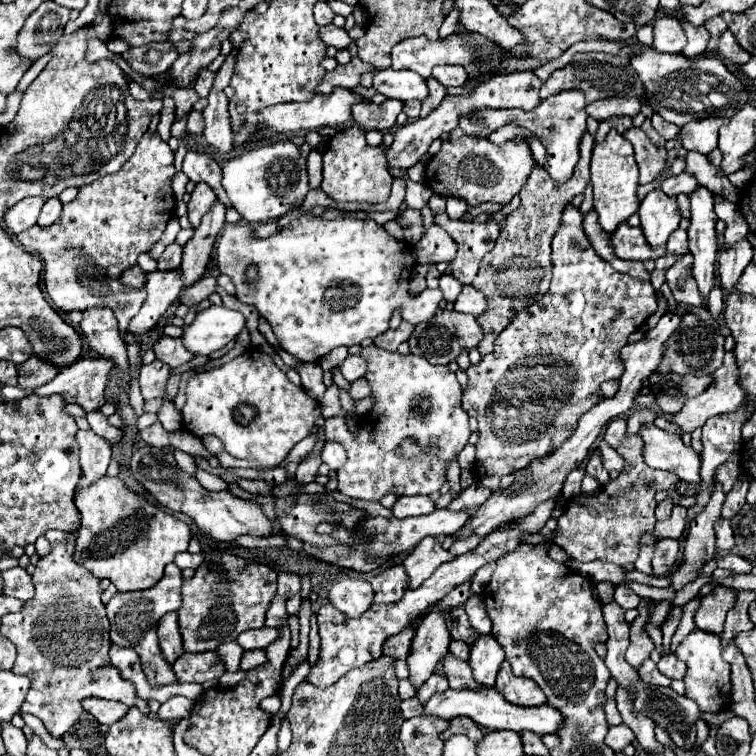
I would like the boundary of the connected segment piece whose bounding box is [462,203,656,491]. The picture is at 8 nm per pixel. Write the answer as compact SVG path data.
M570 203L566 205L564 213L562 213L562 223L552 239L552 281L550 281L550 289L548 293L532 303L528 309L520 311L514 321L498 335L496 339L496 345L494 345L494 351L490 355L484 355L482 361L478 365L470 365L468 367L468 387L464 389L464 397L462 397L462 407L466 409L468 415L476 417L478 419L478 431L480 431L480 439L476 443L476 463L474 463L474 473L478 477L478 481L488 487L488 489L496 489L500 485L500 477L506 475L506 473L512 473L512 471L518 471L522 467L526 467L532 459L536 457L544 457L548 453L552 453L554 449L558 449L576 429L576 423L578 419L590 411L594 405L598 405L602 401L600 397L600 383L602 381L608 381L608 379L620 379L620 375L624 373L624 361L620 359L620 349L628 343L628 337L630 333L634 333L652 313L656 313L656 291L654 287L648 283L648 281L636 281L634 277L628 277L626 273L618 273L616 269L612 269L612 265L608 265L608 261L600 259L590 241L586 239L584 235L584 229L582 229L582 213Z

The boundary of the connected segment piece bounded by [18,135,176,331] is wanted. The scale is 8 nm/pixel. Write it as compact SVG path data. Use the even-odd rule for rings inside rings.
M144 135L136 145L134 155L116 173L80 187L78 197L64 205L62 217L54 225L34 225L18 235L20 245L24 245L28 251L34 251L44 261L44 287L56 309L68 313L74 309L84 311L90 307L108 307L114 311L120 331L126 331L132 315L144 301L144 289L126 289L120 285L118 277L122 267L132 267L140 253L152 249L152 245L160 239L166 223L174 215L176 201L170 187L174 173L174 151L168 147L168 143L164 143L158 135Z

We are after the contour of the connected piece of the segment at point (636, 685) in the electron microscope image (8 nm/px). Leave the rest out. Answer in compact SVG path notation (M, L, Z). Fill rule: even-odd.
M608 603L602 607L604 609L604 621L608 625L608 655L606 655L606 667L610 669L612 677L618 681L618 685L622 689L628 691L628 695L632 697L632 707L638 713L648 715L650 719L670 719L666 725L676 729L684 739L690 737L690 733L694 731L694 725L700 721L700 707L688 699L686 695L678 695L672 687L660 687L660 685L644 685L644 681L640 681L640 675L636 669L632 669L632 665L626 663L624 659L624 651L628 647L628 639L630 639L630 625L624 621L624 611L620 609L620 605L616 603Z

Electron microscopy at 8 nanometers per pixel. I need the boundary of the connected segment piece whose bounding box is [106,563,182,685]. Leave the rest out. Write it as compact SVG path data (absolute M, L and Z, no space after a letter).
M170 563L164 571L164 577L154 587L142 589L142 591L116 593L106 605L112 643L116 643L118 647L132 647L140 655L142 669L152 685L168 685L176 681L176 673L172 673L172 665L164 661L164 655L160 651L156 625L160 617L164 617L168 611L180 609L180 587L182 587L180 569L174 563Z

